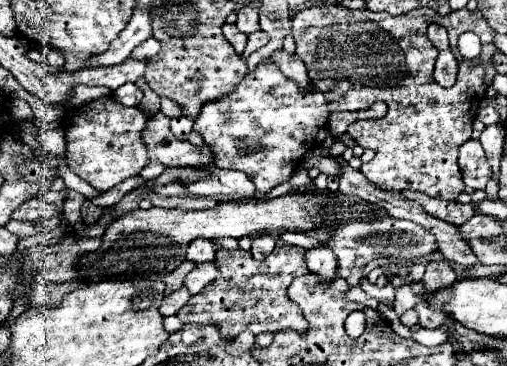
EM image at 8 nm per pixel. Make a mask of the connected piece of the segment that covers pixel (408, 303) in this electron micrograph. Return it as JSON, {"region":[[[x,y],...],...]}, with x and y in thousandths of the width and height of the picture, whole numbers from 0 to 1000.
{"region":[[[793,776],[793,787],[785,787],[781,798],[785,798],[785,803],[781,803],[781,814],[777,814],[777,852],[781,852],[785,863],[793,863],[801,847],[809,847],[809,842],[817,842],[824,825],[832,825],[828,809],[821,809],[821,803],[813,798],[813,781],[809,781],[809,776]]]}

